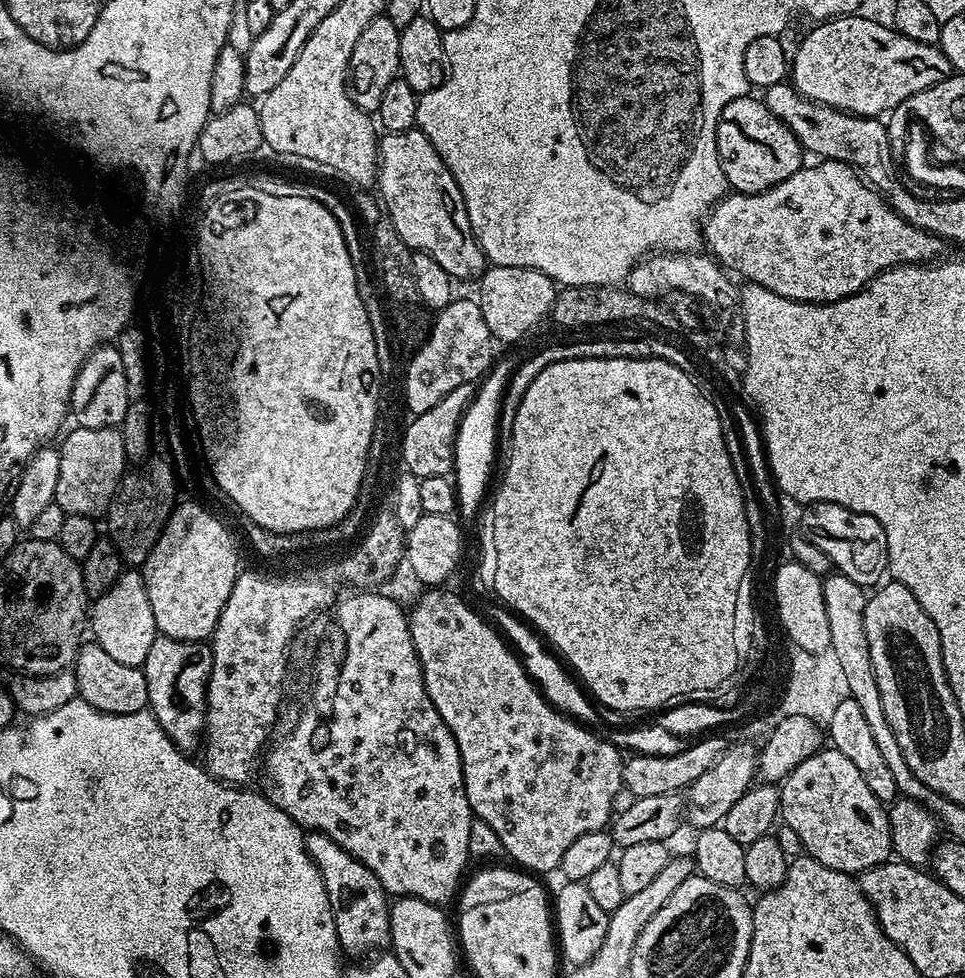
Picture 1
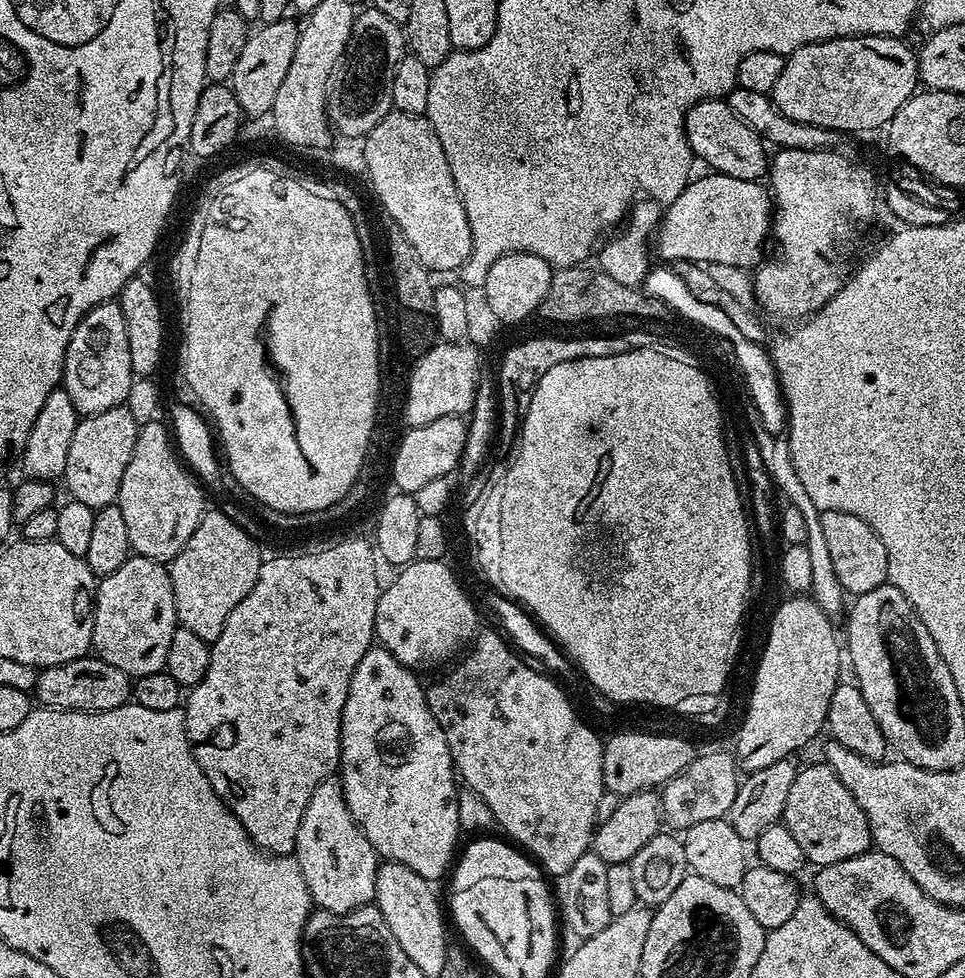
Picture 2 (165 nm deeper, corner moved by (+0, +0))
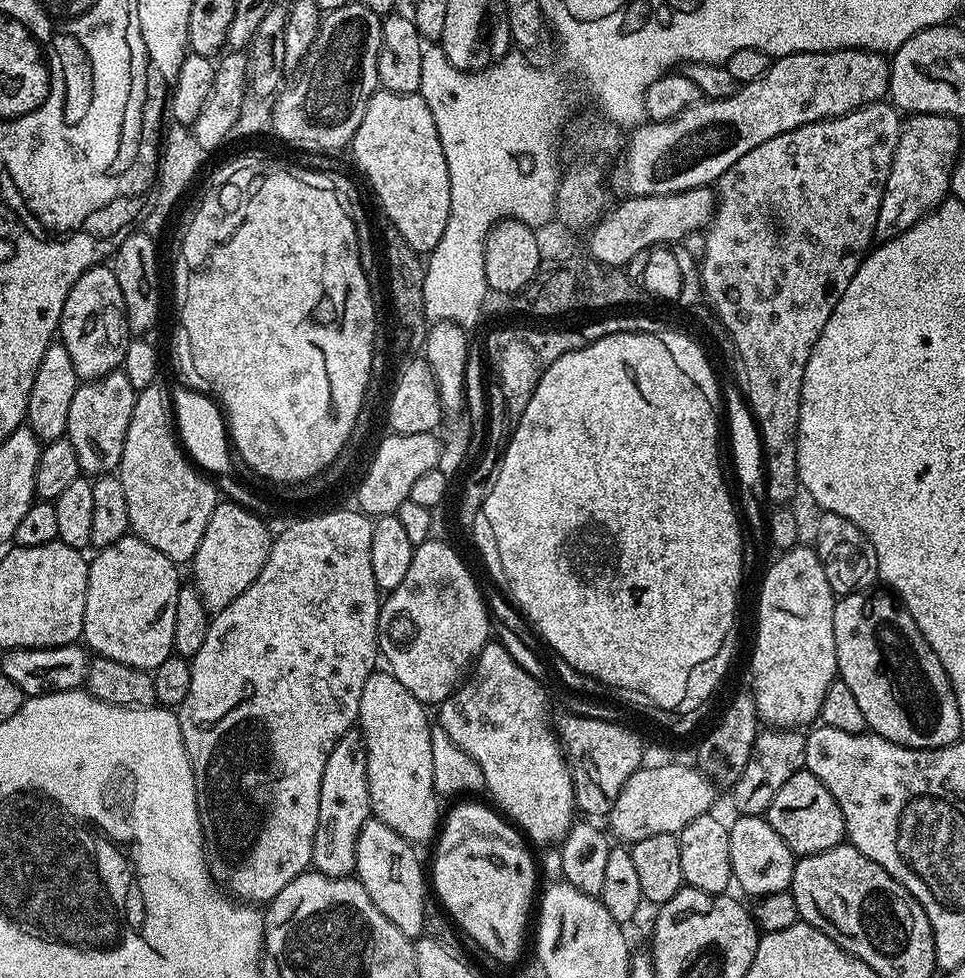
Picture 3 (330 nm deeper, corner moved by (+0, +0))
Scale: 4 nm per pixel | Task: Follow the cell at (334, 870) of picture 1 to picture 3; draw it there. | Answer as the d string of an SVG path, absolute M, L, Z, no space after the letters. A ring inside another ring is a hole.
M350 730L330 750L326 770L322 770L322 790L318 798L318 826L314 834L311 867L327 876L352 876L356 871L356 843L362 826L372 816L370 786L366 778L366 746L358 730Z

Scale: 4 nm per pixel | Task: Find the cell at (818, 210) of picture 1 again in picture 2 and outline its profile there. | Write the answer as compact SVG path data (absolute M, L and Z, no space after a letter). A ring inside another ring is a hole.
M712 172L708 176L693 179L663 209L658 231L654 236L654 244L660 247L665 261L678 260L697 261L701 265L710 262L726 262L726 266L738 266L748 270L760 263L765 255L764 244L760 240L752 240L752 232L760 228L760 224L769 225L772 220L772 198L767 187L756 189L753 181L742 178L730 178L721 172Z

